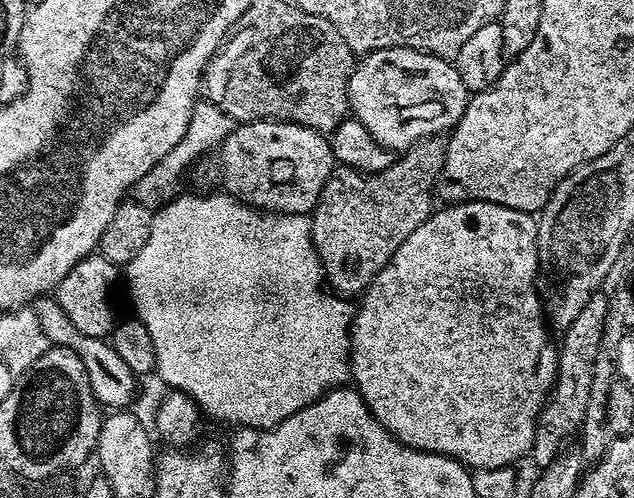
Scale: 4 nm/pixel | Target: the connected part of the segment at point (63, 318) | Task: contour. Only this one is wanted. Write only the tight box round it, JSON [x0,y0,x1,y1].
[31,295,138,410]

